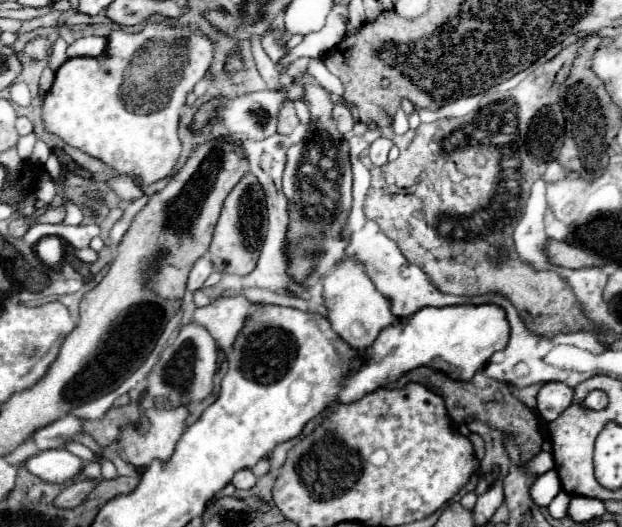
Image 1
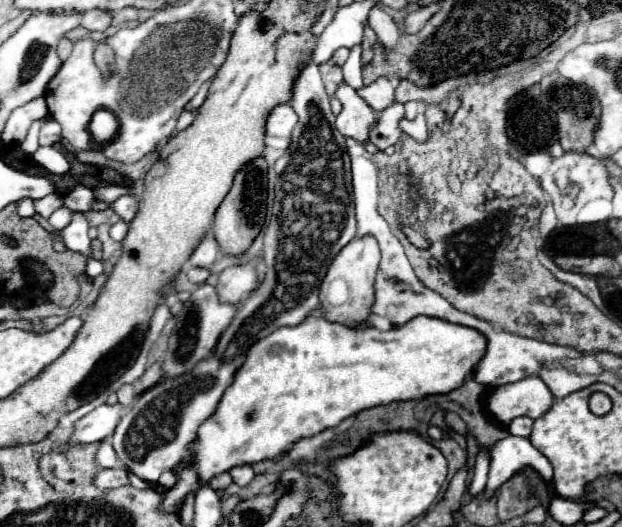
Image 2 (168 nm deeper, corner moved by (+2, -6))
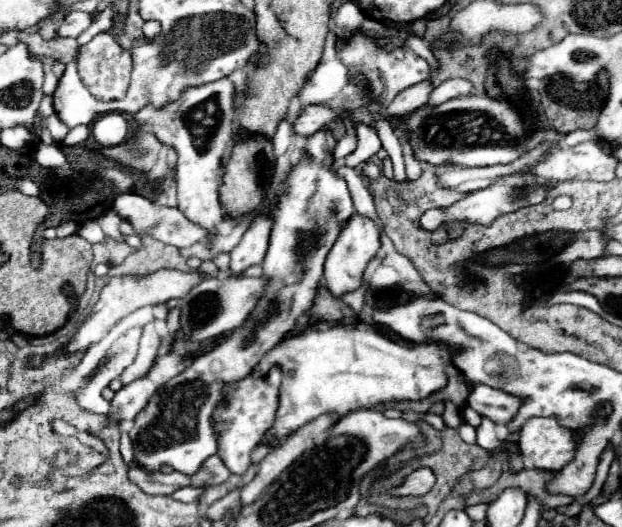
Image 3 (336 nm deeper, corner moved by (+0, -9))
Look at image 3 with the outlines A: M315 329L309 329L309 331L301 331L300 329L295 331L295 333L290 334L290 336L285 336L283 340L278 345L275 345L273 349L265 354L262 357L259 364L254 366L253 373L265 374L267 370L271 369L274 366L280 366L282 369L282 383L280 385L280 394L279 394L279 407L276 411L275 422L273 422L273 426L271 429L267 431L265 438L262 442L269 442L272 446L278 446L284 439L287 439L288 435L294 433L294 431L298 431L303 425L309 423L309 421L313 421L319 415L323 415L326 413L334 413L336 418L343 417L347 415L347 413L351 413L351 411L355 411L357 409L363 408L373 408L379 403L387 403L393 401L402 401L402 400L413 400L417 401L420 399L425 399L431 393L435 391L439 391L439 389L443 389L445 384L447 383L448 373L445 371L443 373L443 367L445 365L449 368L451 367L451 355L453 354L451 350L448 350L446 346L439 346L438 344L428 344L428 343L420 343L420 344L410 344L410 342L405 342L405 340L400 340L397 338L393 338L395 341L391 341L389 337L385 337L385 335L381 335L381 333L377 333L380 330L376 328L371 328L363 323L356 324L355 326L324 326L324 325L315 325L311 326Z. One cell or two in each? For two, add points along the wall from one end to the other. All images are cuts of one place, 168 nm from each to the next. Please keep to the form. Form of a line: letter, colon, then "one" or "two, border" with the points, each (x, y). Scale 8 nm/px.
A: one

